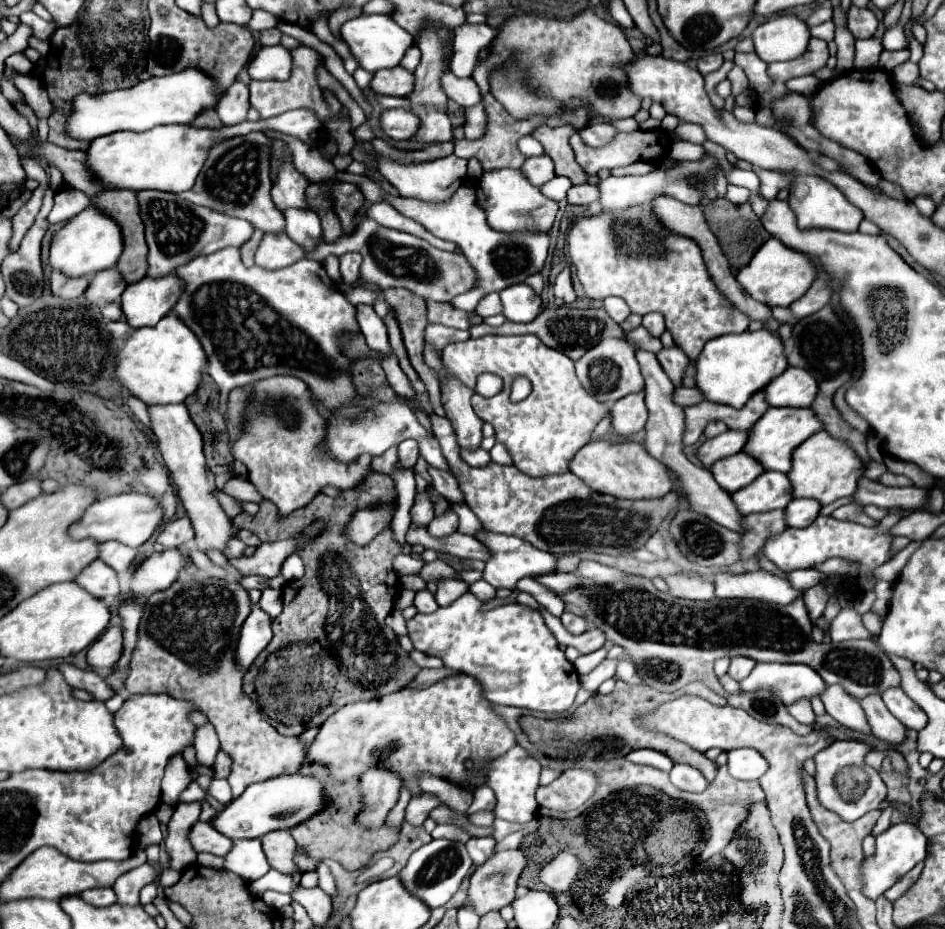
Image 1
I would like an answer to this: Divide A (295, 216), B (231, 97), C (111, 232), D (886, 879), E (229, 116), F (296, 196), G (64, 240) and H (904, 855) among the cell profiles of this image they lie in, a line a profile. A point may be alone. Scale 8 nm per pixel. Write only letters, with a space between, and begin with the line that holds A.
A
B E
C G
D H
F

